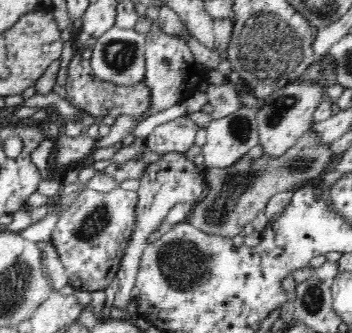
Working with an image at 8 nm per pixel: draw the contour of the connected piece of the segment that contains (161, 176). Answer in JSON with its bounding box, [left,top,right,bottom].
[114,152,206,309]

